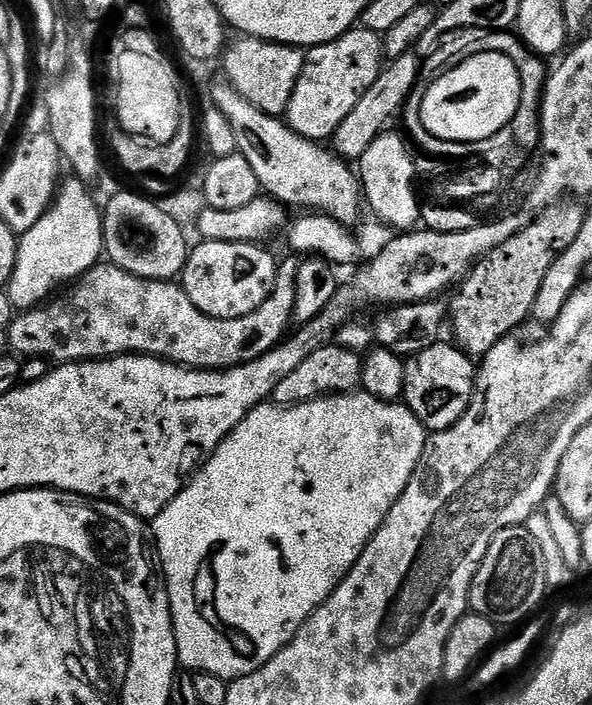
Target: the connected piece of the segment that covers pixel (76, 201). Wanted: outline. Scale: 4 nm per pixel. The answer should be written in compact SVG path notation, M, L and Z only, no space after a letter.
M77 178L69 179L56 189L56 198L46 214L42 214L42 218L19 237L14 274L6 286L13 309L27 310L45 303L57 290L71 285L95 268L105 255L101 205L96 205L92 188L87 183Z

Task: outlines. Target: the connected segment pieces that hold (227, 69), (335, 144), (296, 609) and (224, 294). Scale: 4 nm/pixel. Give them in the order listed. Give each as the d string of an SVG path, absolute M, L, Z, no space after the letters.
M256 36L233 39L224 49L222 63L227 83L242 98L246 98L258 110L277 118L283 117L290 106L294 86L302 74L305 53L291 44L275 44L273 40L260 40Z
M412 50L402 54L402 58L391 61L385 67L374 82L374 86L370 86L370 90L366 90L366 94L362 94L358 106L354 106L354 110L350 110L350 114L346 114L342 126L338 126L338 130L332 136L330 144L336 155L349 162L360 161L362 154L366 154L367 148L370 147L370 142L374 142L374 138L378 138L381 132L391 125L388 123L395 116L397 119L401 115L406 98L417 87L421 67L421 57Z
M363 390L320 396L304 404L281 406L275 402L265 402L246 414L241 424L214 449L195 475L185 483L183 490L150 524L158 563L168 586L179 663L193 673L218 674L218 678L231 682L270 662L270 658L286 647L296 636L297 630L311 618L312 611L328 601L330 593L344 581L348 571L358 562L362 550L382 526L386 514L390 514L394 502L398 502L402 490L406 490L414 470L420 465L420 459L424 457L425 439L426 429L407 406L400 402L379 400Z
M234 242L197 243L189 251L188 260L182 273L184 292L210 318L242 318L256 312L270 298L276 288L278 260L267 252L267 247L255 244L235 244Z

